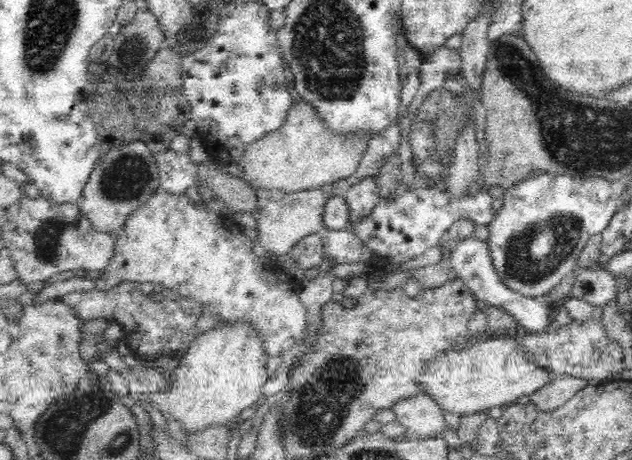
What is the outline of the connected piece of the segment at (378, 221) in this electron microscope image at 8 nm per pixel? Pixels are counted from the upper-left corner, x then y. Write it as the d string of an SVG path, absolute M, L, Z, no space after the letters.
M404 186L400 191L388 200L380 200L373 215L368 220L362 220L357 227L351 227L365 241L370 248L378 252L378 257L373 266L383 268L384 266L396 266L407 262L428 249L434 247L446 234L446 229L456 219L469 219L475 225L486 225L495 215L492 202L495 200L488 190L480 190L476 187L473 196L454 196L448 191L441 189L422 189L414 193L407 193Z

